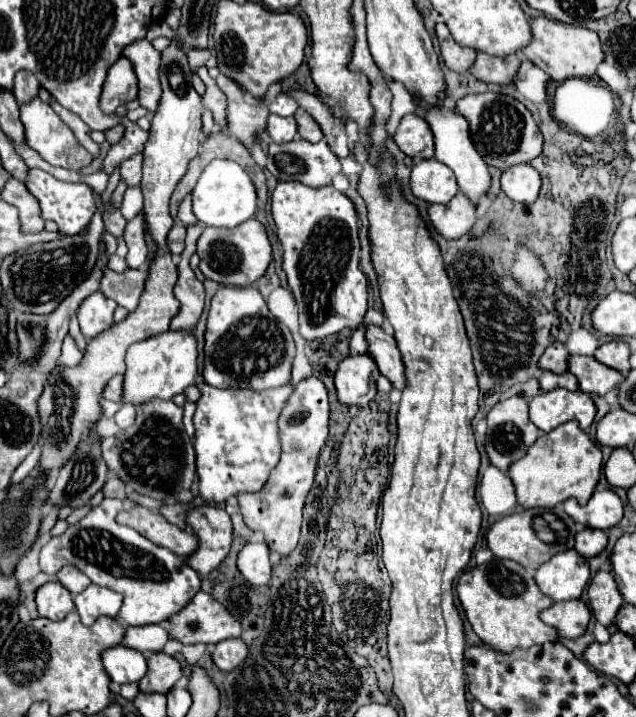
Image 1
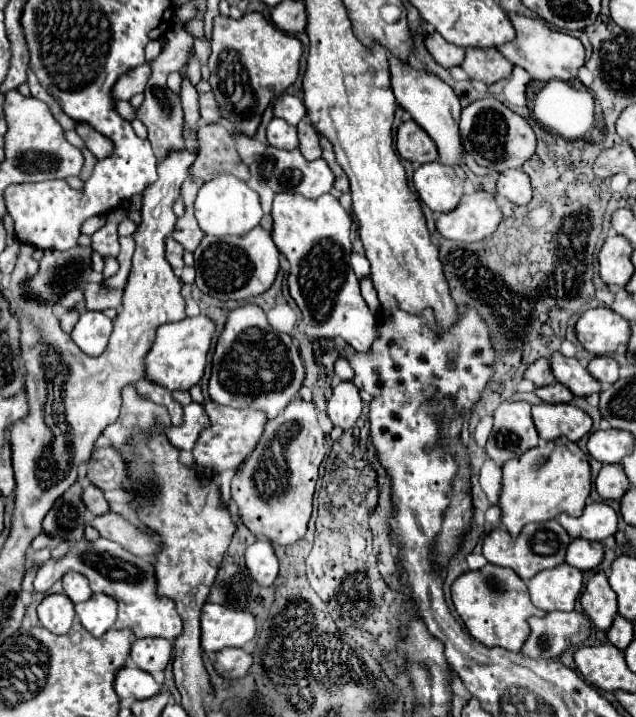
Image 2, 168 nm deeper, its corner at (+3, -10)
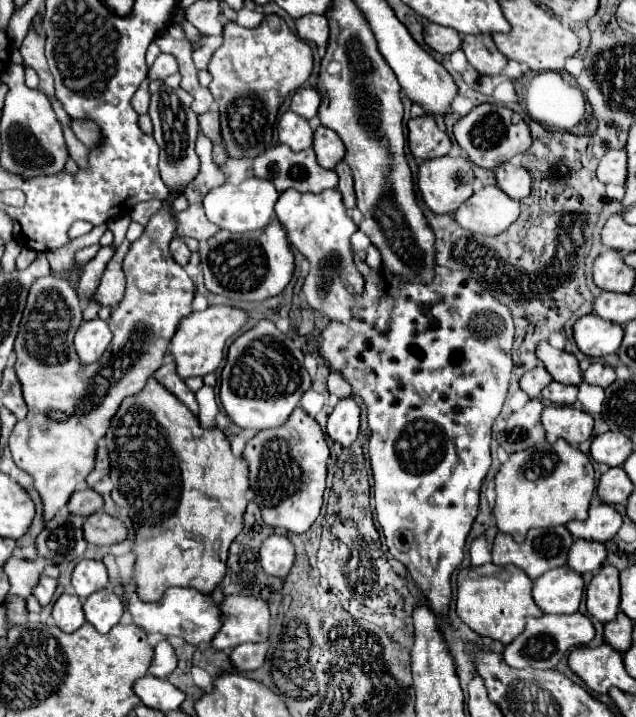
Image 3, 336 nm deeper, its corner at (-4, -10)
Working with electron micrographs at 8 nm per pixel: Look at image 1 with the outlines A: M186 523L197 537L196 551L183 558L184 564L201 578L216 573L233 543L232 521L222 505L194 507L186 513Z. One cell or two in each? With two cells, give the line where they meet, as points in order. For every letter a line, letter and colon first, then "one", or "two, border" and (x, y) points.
A: one

